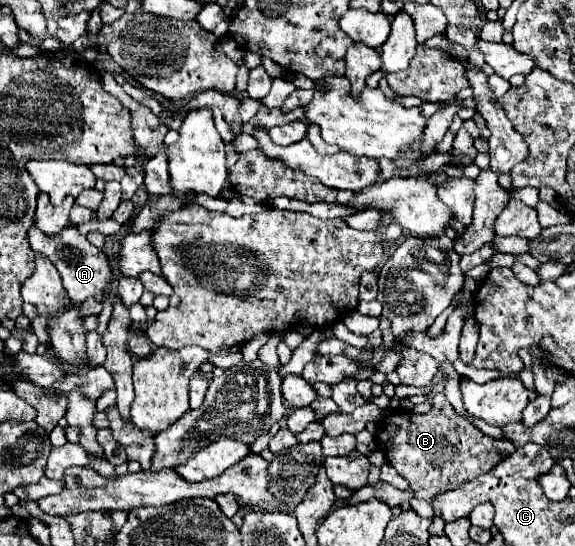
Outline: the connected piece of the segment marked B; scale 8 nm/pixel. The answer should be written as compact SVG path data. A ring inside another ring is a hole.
M443 393L434 397L428 413L406 413L396 409L382 415L378 419L376 443L378 449L384 451L388 463L410 483L416 497L424 501L476 479L516 451L509 440L489 437L459 416Z

